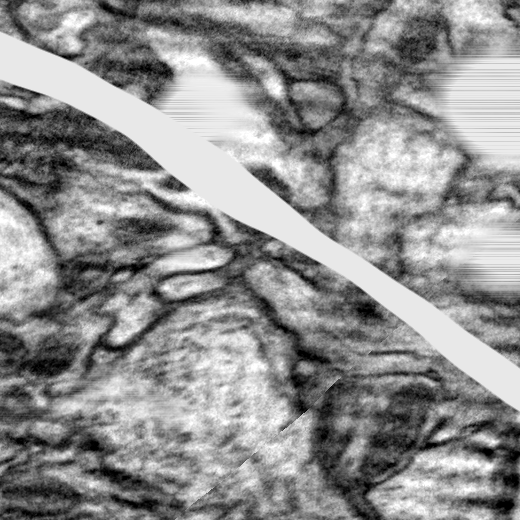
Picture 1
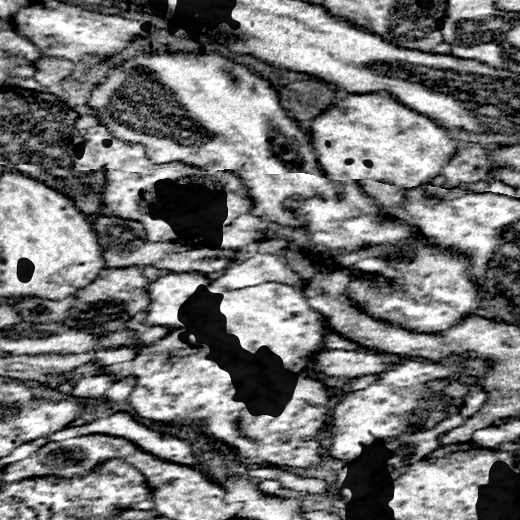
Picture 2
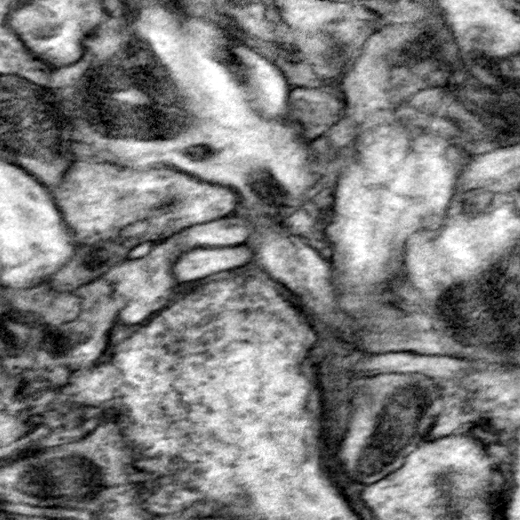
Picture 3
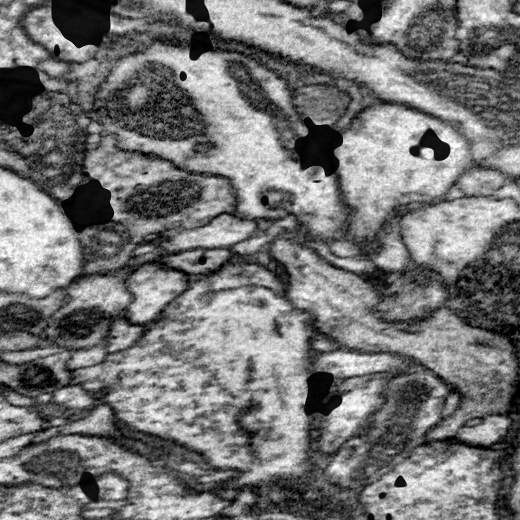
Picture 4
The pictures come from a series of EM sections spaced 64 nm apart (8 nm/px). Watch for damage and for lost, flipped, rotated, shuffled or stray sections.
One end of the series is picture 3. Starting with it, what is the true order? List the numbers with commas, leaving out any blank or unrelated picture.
3, 1, 4, 2

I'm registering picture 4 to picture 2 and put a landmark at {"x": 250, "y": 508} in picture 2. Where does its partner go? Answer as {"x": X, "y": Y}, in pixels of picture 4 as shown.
{"x": 234, "y": 506}

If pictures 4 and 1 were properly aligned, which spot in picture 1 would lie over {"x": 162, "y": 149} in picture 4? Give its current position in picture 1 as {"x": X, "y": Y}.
{"x": 140, "y": 178}

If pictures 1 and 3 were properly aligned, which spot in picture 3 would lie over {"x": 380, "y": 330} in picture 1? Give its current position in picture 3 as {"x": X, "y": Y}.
{"x": 398, "y": 308}

